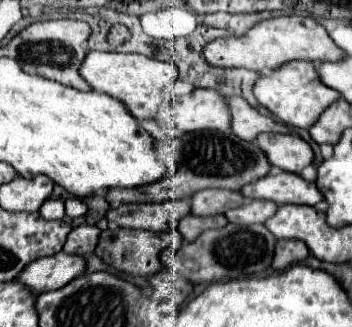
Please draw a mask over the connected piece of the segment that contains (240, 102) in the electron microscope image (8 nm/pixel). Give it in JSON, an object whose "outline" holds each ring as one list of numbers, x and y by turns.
{"outline":[[242,96,228,98,230,110,232,110,232,132,244,140,256,140,262,132,274,132,274,134,290,134,292,130,276,122,268,116,262,116,256,108,252,108]]}

